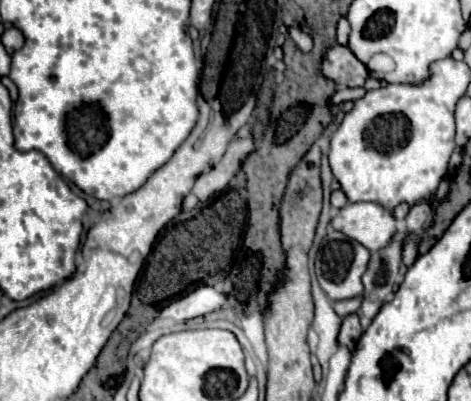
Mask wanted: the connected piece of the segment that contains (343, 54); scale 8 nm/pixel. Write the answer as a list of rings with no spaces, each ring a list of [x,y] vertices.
[[[332,45],[324,51],[324,57],[320,61],[320,73],[334,81],[338,87],[362,87],[366,77],[368,77],[368,69],[364,63],[360,63],[348,47],[344,45]]]

